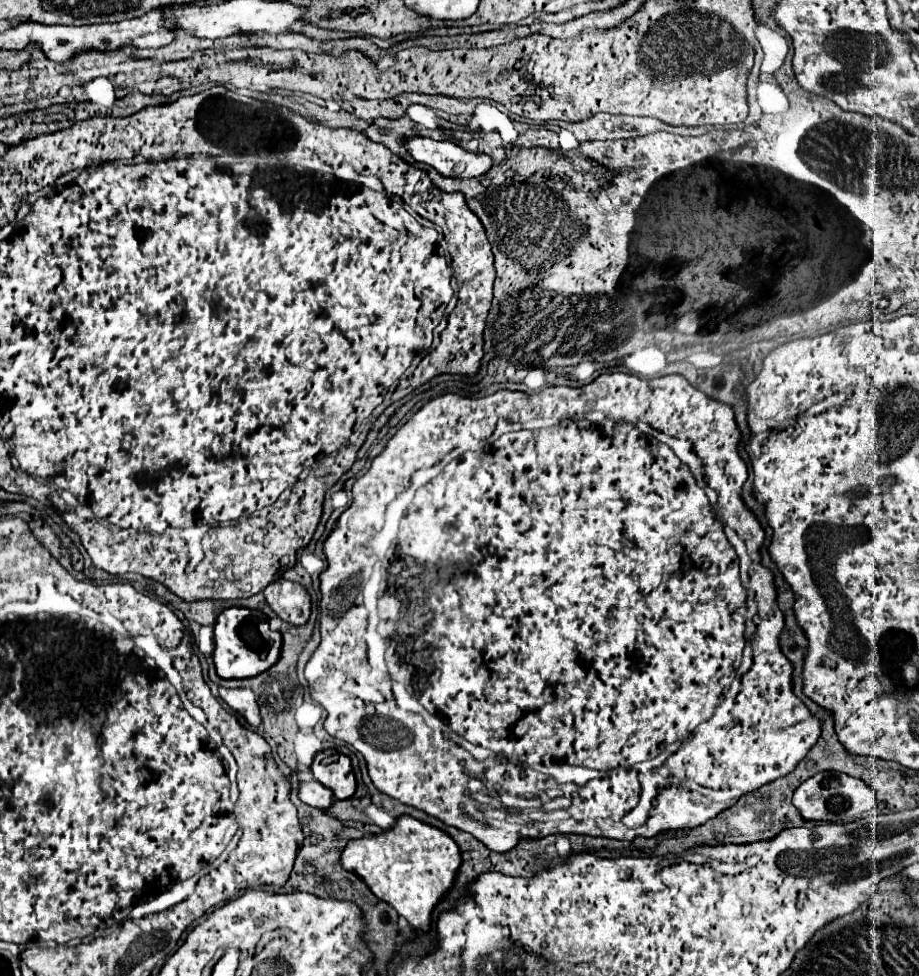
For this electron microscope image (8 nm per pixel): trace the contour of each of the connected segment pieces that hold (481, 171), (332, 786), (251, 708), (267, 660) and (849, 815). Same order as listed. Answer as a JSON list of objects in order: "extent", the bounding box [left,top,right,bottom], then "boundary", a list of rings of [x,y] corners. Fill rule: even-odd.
[{"extent":[406,137,494,179],"boundary":[[[412,137],[406,139],[406,149],[416,161],[434,167],[444,177],[456,177],[456,179],[482,177],[494,165],[492,157],[482,153],[470,153],[452,141]]]},{"extent":[312,749,356,799],"boundary":[[[326,749],[316,755],[312,763],[312,773],[314,779],[328,787],[336,799],[350,799],[356,791],[356,777],[350,757],[334,749]]]},{"extent":[220,687,262,727],"boundary":[[[220,687],[220,697],[234,711],[238,711],[252,727],[260,727],[260,723],[262,723],[260,709],[258,709],[256,697],[250,689],[224,689],[224,687]]]},{"extent":[214,607,282,679],"boundary":[[[230,607],[224,609],[214,627],[214,665],[216,673],[222,679],[246,679],[252,675],[260,675],[278,663],[282,633],[272,631],[268,617],[260,611],[252,611],[246,607]]]},{"extent":[794,771,876,823],"boundary":[[[824,771],[804,781],[794,793],[794,805],[802,813],[804,819],[810,821],[832,821],[832,823],[848,823],[856,821],[864,813],[868,813],[876,805],[874,791],[862,781],[844,773]]]}]

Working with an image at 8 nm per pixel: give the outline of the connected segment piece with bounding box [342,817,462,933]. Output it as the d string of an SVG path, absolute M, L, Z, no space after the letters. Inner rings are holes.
M400 817L394 829L382 835L354 839L342 851L342 865L356 873L380 901L392 905L410 927L424 933L430 931L434 907L452 889L460 863L458 845L444 831L414 817Z

